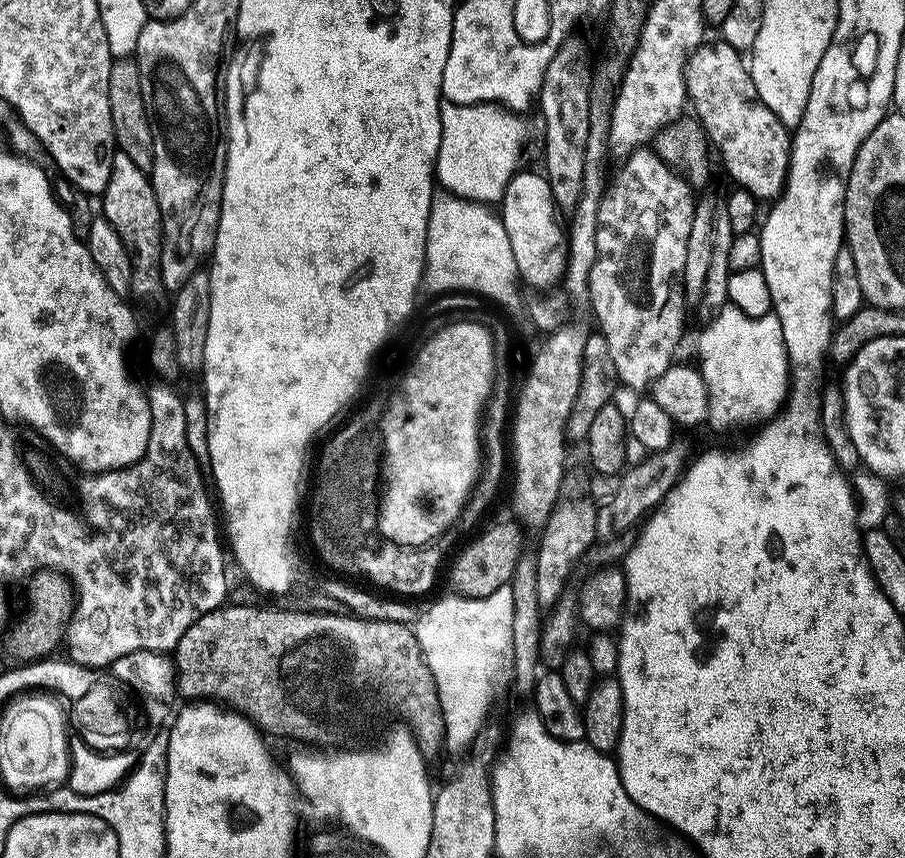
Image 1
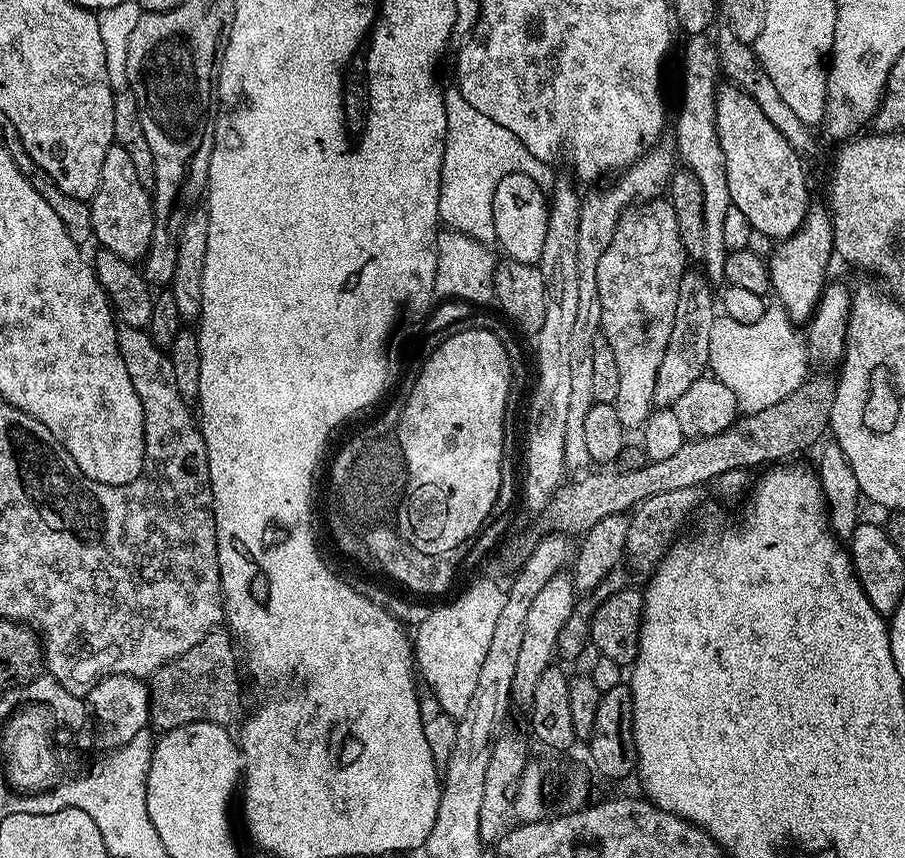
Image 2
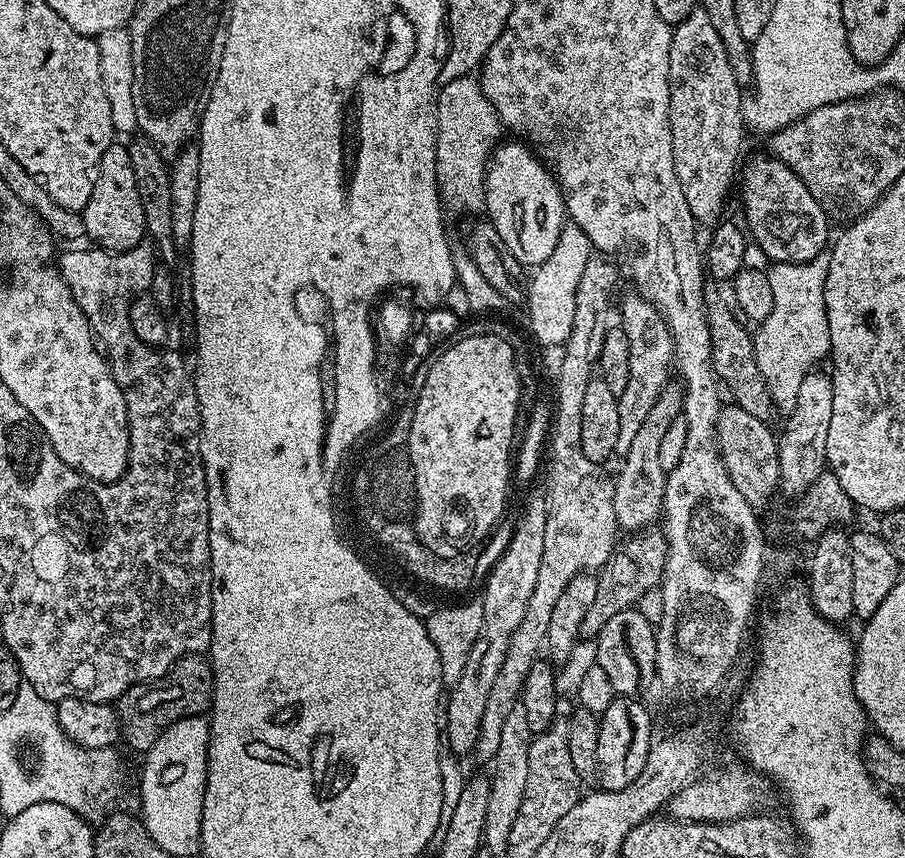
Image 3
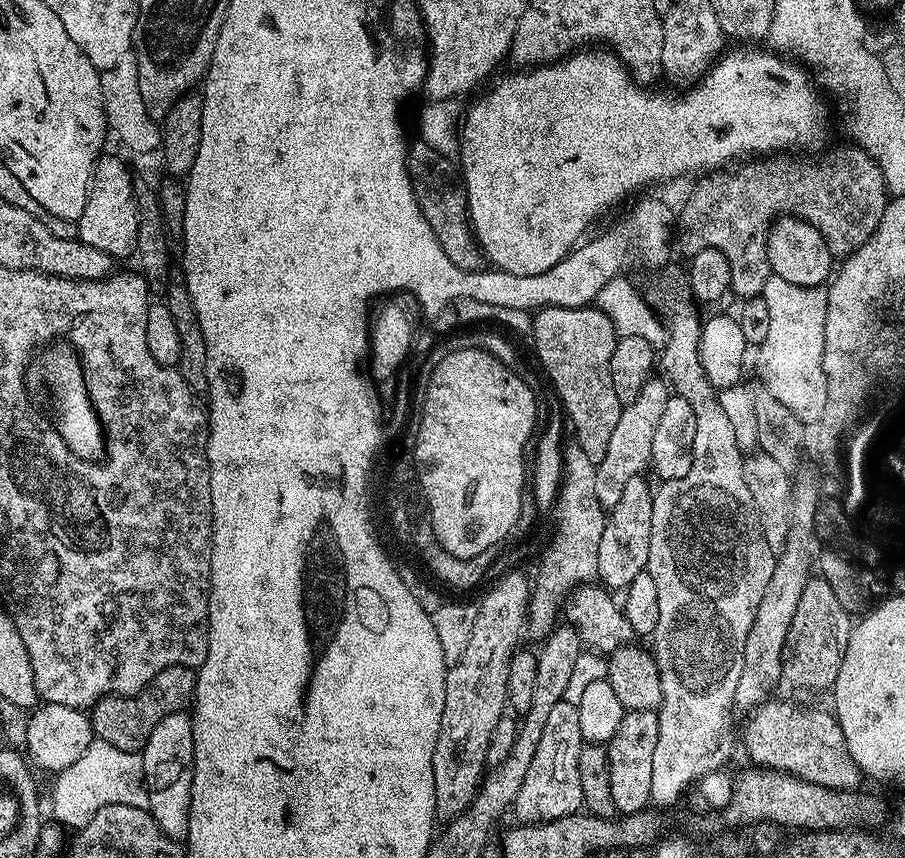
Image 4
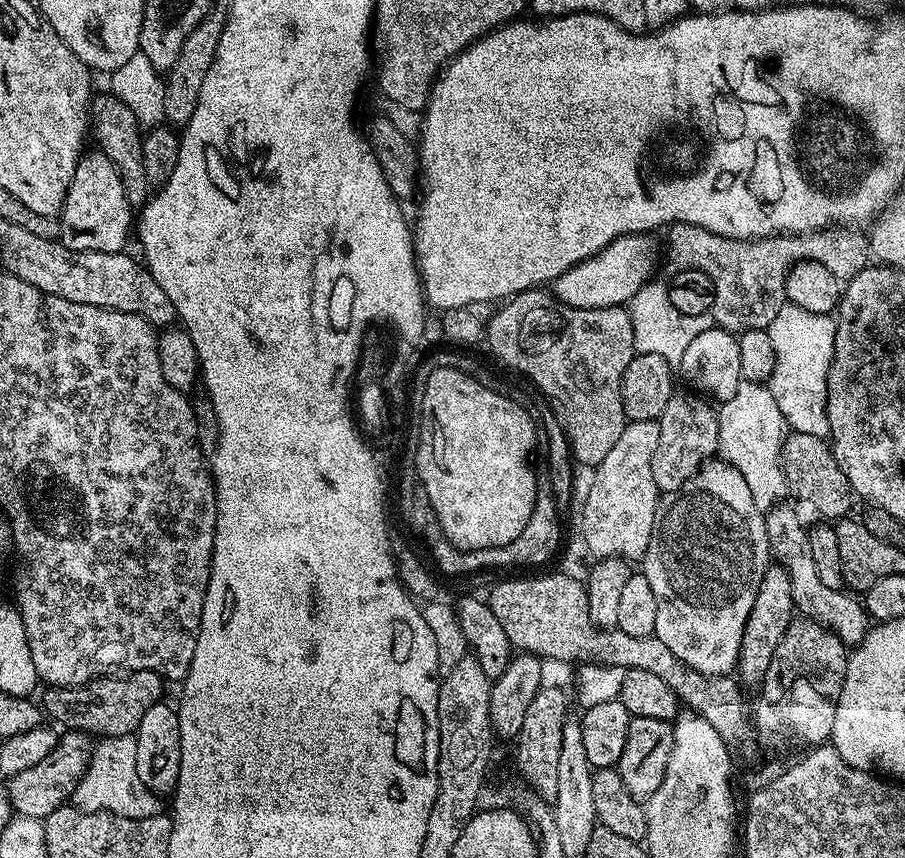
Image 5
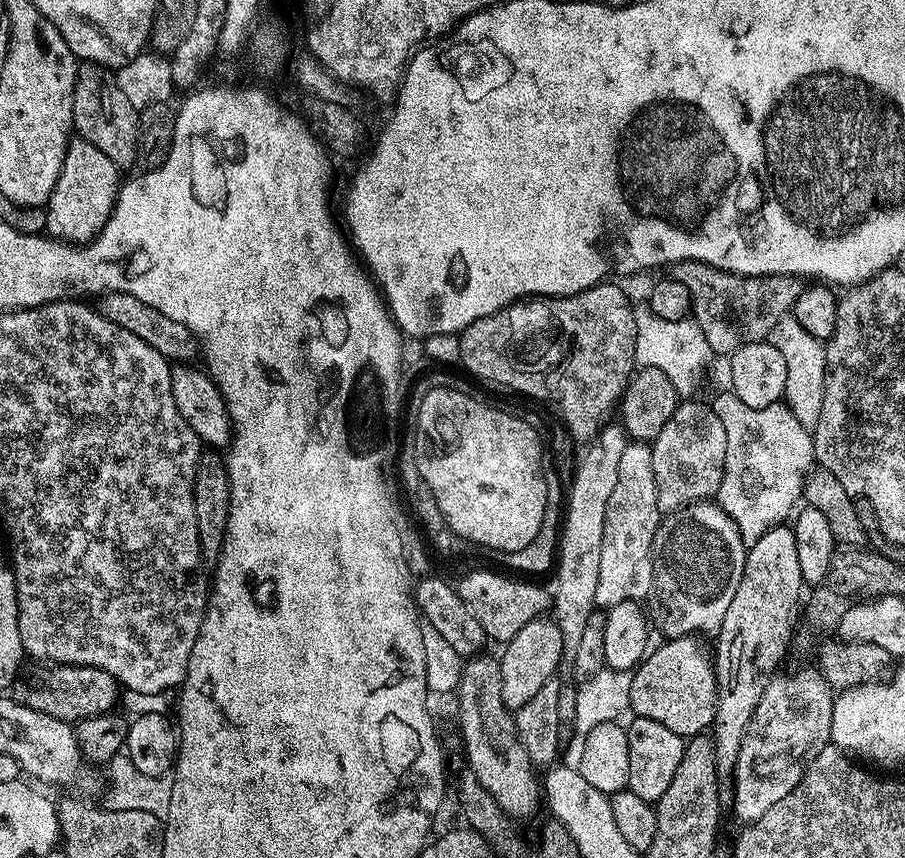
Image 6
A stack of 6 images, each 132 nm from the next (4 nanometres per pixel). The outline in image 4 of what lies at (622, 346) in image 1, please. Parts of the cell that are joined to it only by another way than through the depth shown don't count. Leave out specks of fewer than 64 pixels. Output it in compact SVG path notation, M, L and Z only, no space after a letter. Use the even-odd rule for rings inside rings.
M653 378L646 382L646 386L642 386L642 394L638 394L638 398L634 398L634 402L623 405L620 409L620 417L618 418L618 426L614 426L614 435L610 437L610 446L606 446L606 458L602 458L596 464L596 489L598 490L598 502L605 510L611 510L616 503L622 498L622 492L626 490L633 480L643 477L649 471L652 463L652 455L650 454L650 446L654 442L654 434L658 427L658 422L662 419L662 413L666 407L670 395L670 388L663 379Z

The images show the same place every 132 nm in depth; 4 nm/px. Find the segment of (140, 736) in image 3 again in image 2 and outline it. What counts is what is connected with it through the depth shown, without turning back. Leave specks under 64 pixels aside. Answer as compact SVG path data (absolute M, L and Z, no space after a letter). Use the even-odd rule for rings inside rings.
M220 631L208 632L206 638L190 646L186 654L152 673L148 689L148 718L157 733L163 734L199 720L228 726L231 720L241 719L240 684L236 681L238 656L232 653L233 637L227 631Z

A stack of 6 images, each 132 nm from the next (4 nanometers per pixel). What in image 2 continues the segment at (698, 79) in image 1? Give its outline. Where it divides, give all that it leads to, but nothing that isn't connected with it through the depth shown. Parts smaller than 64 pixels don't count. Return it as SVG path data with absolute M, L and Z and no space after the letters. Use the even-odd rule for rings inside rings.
M727 82L716 89L716 129L722 146L726 182L730 182L732 207L746 214L753 233L779 242L792 235L809 211L808 176L804 173L801 153L795 152L778 134L774 122L762 114L750 94Z

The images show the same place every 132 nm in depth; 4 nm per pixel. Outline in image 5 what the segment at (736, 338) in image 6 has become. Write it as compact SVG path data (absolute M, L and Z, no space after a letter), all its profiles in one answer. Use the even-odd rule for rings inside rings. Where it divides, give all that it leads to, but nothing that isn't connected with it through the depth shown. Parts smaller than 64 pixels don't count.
M675 223L667 229L666 235L668 235L668 264L672 267L673 273L685 272L693 268L698 270L702 274L706 274L710 278L710 282L714 286L714 298L715 302L710 309L712 316L715 320L715 327L724 328L726 331L733 334L739 334L746 330L758 330L759 328L767 330L770 326L770 322L774 322L774 314L778 314L782 301L785 299L784 295L784 275L788 273L789 268L796 263L797 260L817 260L818 263L824 264L826 270L830 270L830 274L834 274L836 279L841 282L847 282L854 278L854 274L858 274L863 268L869 267L870 264L870 244L867 239L864 240L858 233L852 232L856 230L821 230L819 232L809 232L807 234L777 234L774 236L766 236L762 240L735 240L734 238L726 238L725 236L719 236L714 234L710 230L705 228L699 228L693 224L678 224Z

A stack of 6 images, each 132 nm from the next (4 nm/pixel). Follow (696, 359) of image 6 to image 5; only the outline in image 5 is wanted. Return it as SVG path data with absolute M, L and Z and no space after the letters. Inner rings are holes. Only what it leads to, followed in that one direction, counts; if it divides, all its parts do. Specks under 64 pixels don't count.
M657 280L644 284L628 303L631 325L634 326L634 342L637 353L662 354L662 358L673 366L678 366L684 351L698 334L712 328L715 320L711 311L702 314L682 314L670 302L667 285Z

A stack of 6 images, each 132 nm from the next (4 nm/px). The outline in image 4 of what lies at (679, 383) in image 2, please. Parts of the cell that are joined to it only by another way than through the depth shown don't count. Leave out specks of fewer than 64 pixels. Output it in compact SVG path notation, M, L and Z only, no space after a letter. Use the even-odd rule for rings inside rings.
M637 478L622 492L622 498L616 503L606 516L602 538L598 542L598 580L609 590L627 590L637 583L639 576L645 575L650 558L650 526L652 525L652 497L653 489L644 485L643 479Z

